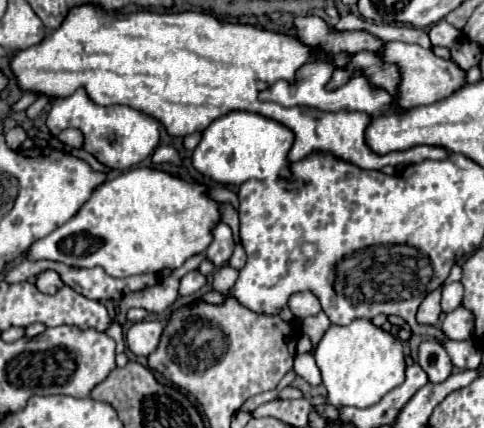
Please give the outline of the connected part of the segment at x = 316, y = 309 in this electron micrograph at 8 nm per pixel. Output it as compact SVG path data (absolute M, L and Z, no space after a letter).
M294 293L288 299L288 309L294 313L296 319L306 319L310 315L316 315L322 311L320 301L314 293Z

